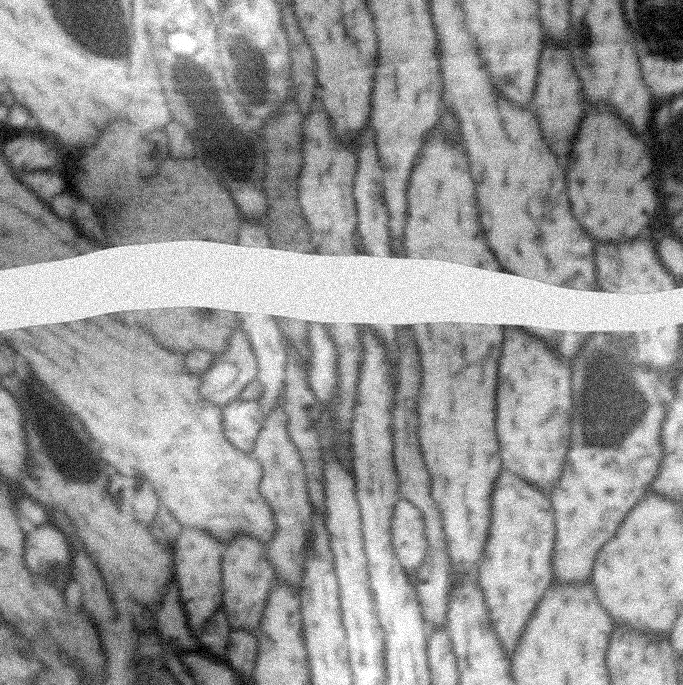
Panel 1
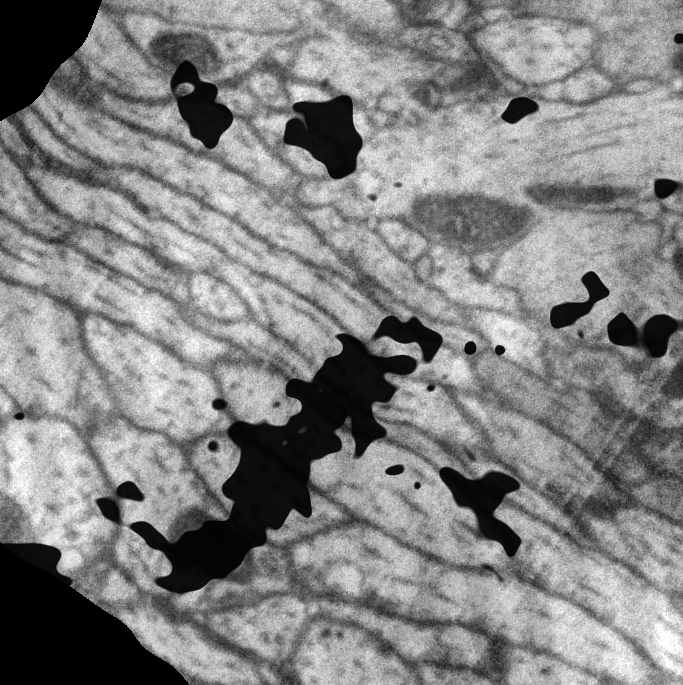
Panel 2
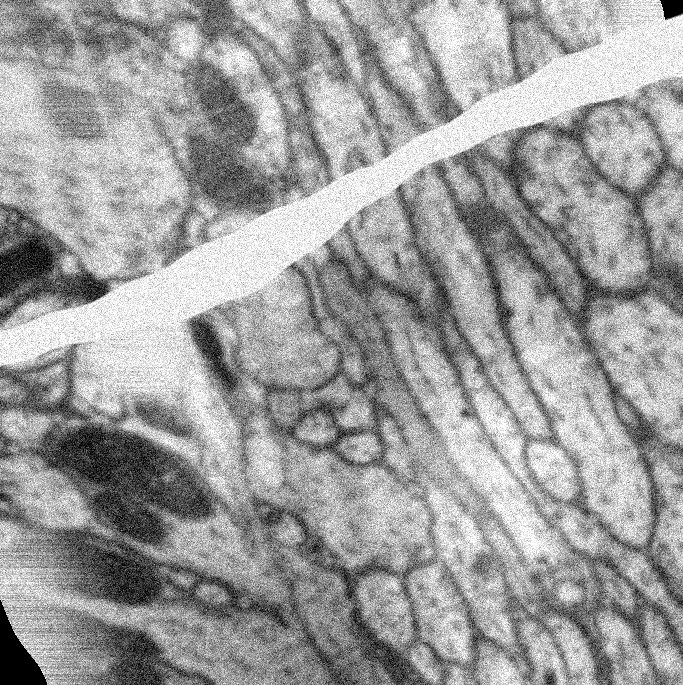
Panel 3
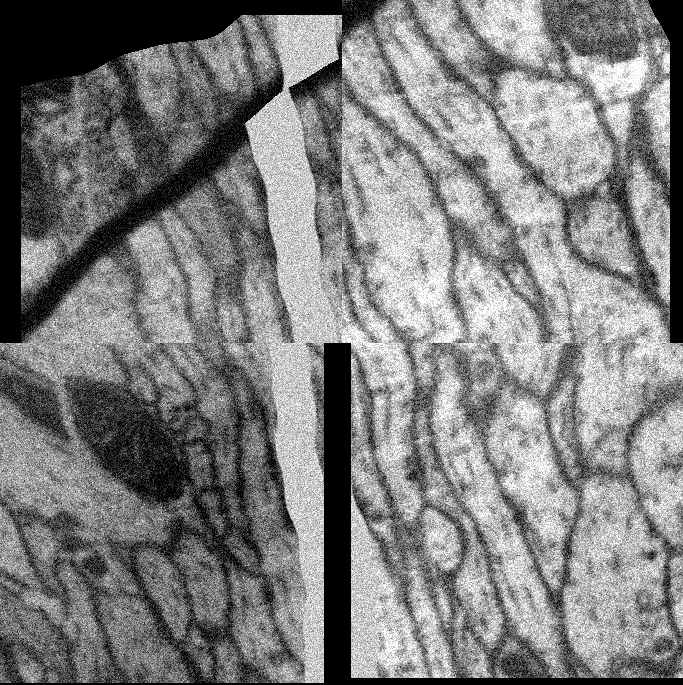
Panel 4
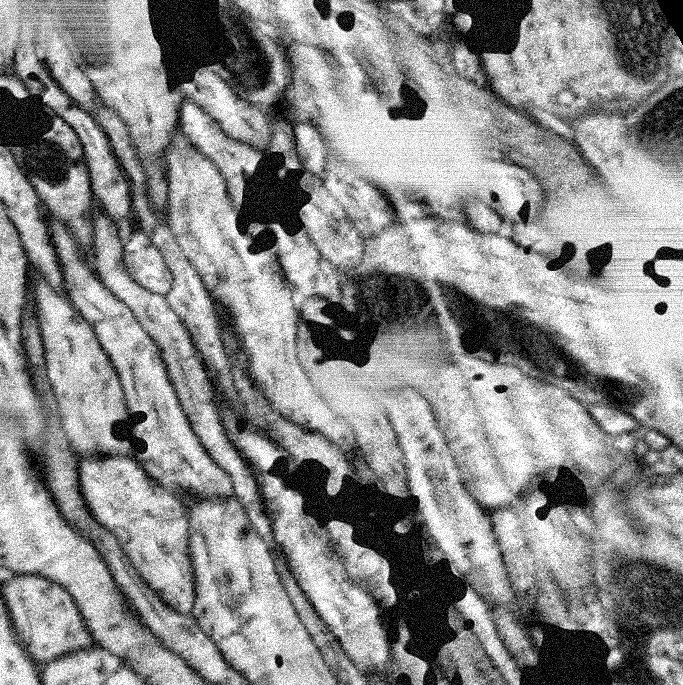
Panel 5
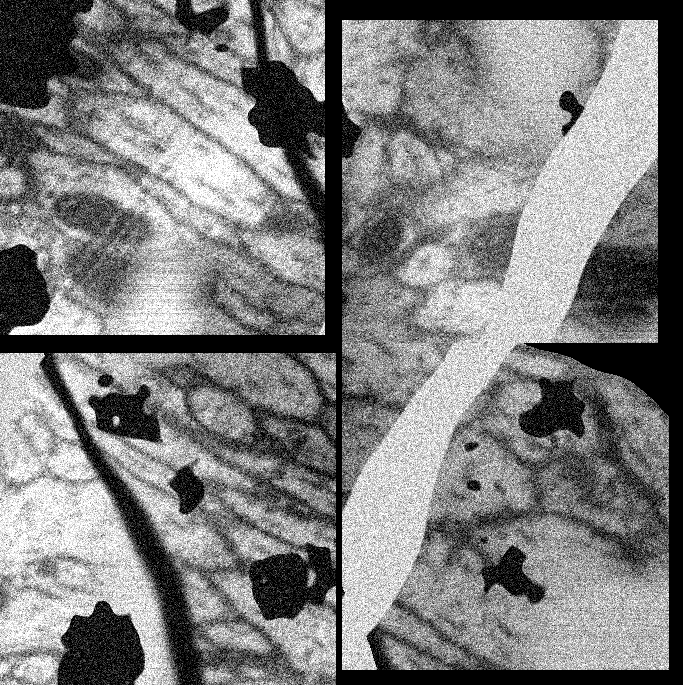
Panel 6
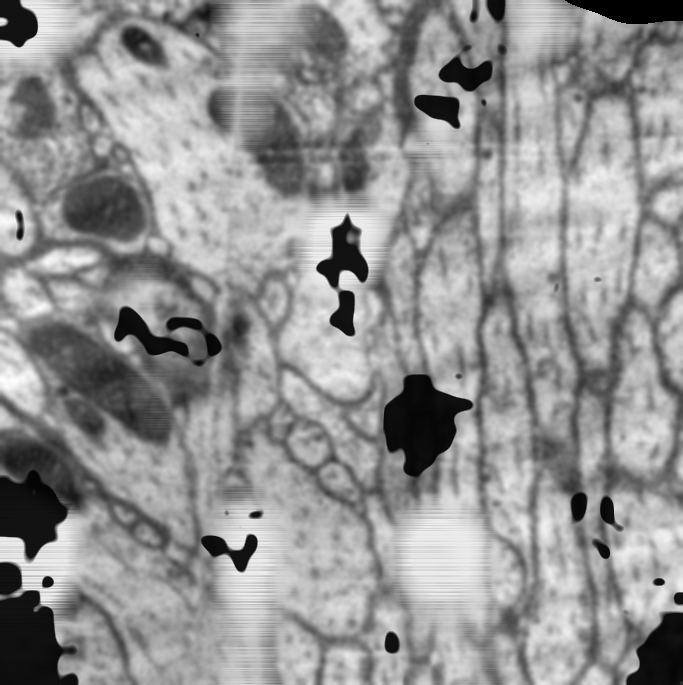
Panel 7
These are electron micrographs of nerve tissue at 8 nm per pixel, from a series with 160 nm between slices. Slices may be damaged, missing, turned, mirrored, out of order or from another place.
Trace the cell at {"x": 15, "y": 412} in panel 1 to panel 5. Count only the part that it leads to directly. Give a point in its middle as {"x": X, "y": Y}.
{"x": 516, "y": 195}

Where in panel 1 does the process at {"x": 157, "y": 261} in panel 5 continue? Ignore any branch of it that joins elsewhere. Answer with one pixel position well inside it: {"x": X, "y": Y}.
{"x": 410, "y": 537}

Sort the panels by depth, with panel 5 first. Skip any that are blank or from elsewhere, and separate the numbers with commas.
5, 4, 2, 1, 6, 3, 7

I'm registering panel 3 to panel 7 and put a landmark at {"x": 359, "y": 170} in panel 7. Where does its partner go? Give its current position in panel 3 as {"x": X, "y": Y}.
{"x": 240, "y": 122}

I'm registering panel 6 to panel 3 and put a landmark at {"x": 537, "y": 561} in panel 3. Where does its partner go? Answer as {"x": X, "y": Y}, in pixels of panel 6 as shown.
{"x": 270, "y": 502}

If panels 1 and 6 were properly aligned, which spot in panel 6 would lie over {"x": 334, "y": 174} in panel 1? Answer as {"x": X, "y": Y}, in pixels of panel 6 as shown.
{"x": 247, "y": 222}

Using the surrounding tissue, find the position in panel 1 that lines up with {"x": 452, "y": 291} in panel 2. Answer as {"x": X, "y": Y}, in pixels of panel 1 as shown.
{"x": 251, "y": 354}

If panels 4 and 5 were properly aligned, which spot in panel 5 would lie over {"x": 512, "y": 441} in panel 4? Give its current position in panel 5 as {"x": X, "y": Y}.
{"x": 85, "y": 375}

